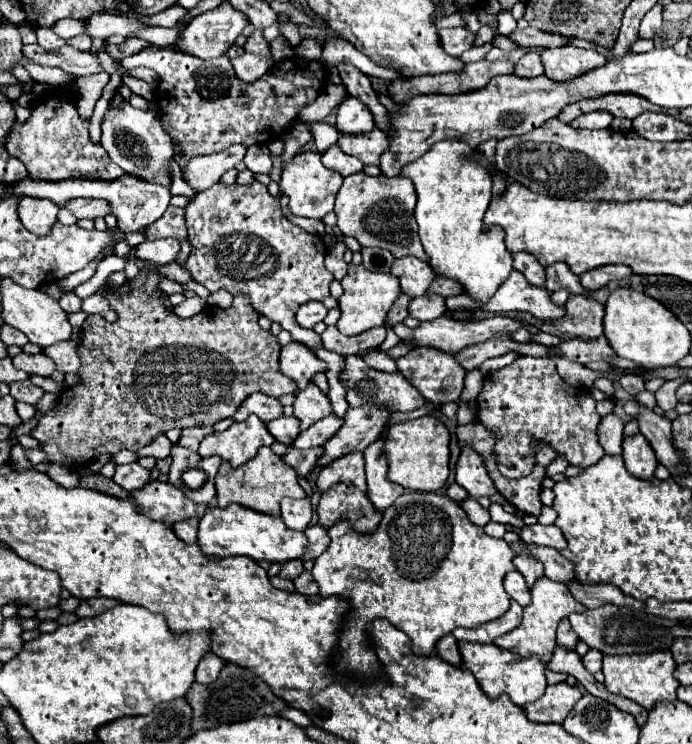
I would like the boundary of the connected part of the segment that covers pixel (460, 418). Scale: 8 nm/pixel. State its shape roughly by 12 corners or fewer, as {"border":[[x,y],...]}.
{"border":[[461,402],[457,408],[457,424],[475,420],[469,404]]}

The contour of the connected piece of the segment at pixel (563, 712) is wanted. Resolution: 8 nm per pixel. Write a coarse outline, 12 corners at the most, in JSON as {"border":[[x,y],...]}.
{"border":[[567,682],[547,686],[525,716],[533,722],[563,722],[581,698]]}

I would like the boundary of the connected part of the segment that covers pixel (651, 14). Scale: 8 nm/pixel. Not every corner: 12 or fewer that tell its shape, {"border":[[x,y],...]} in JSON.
{"border":[[661,4],[641,20],[639,38],[653,38],[661,26]]}

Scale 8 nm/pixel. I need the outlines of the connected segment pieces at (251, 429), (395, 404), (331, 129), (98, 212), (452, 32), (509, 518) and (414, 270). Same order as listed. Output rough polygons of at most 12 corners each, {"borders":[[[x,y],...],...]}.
{"borders":[[[257,416],[213,432],[201,458],[221,456],[233,468],[275,438]],[[345,356],[347,402],[411,412],[425,398],[399,374]],[[309,122],[319,154],[337,142],[335,126]],[[73,200],[65,204],[77,218],[105,218],[105,200]],[[467,28],[439,30],[441,48],[457,58],[473,46]],[[492,503],[489,513],[492,521],[511,523],[519,530],[525,526],[521,517],[505,512]],[[413,256],[397,258],[391,274],[401,294],[423,296],[435,278],[429,264]]]}

